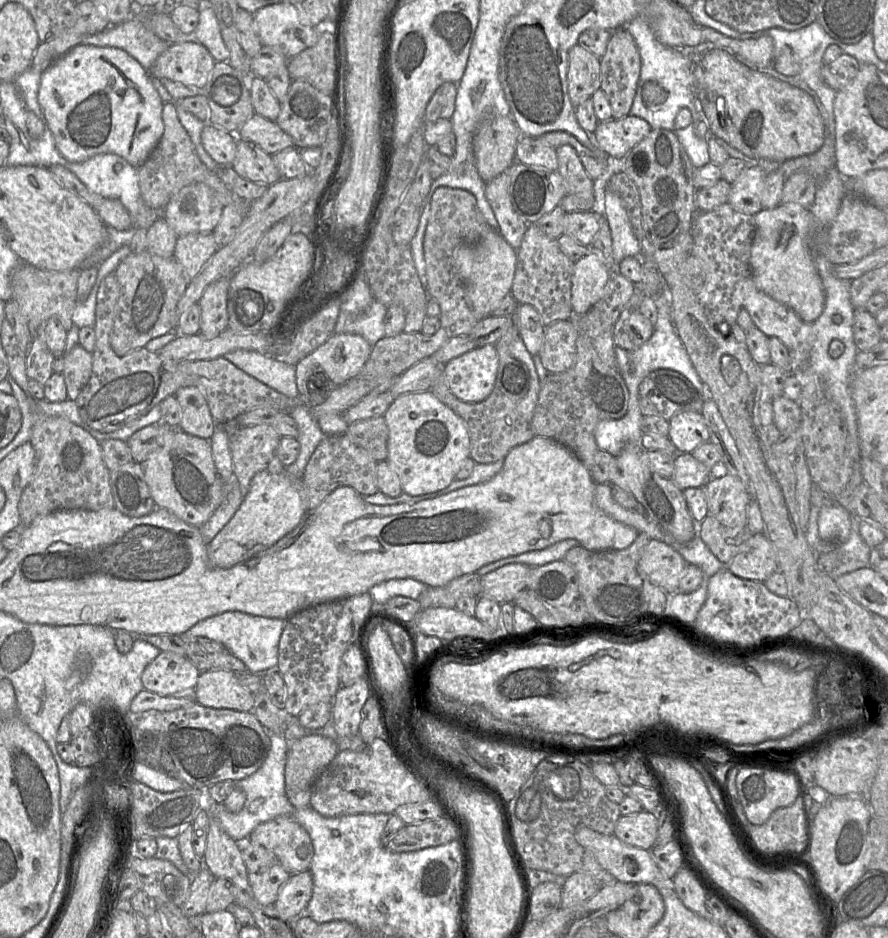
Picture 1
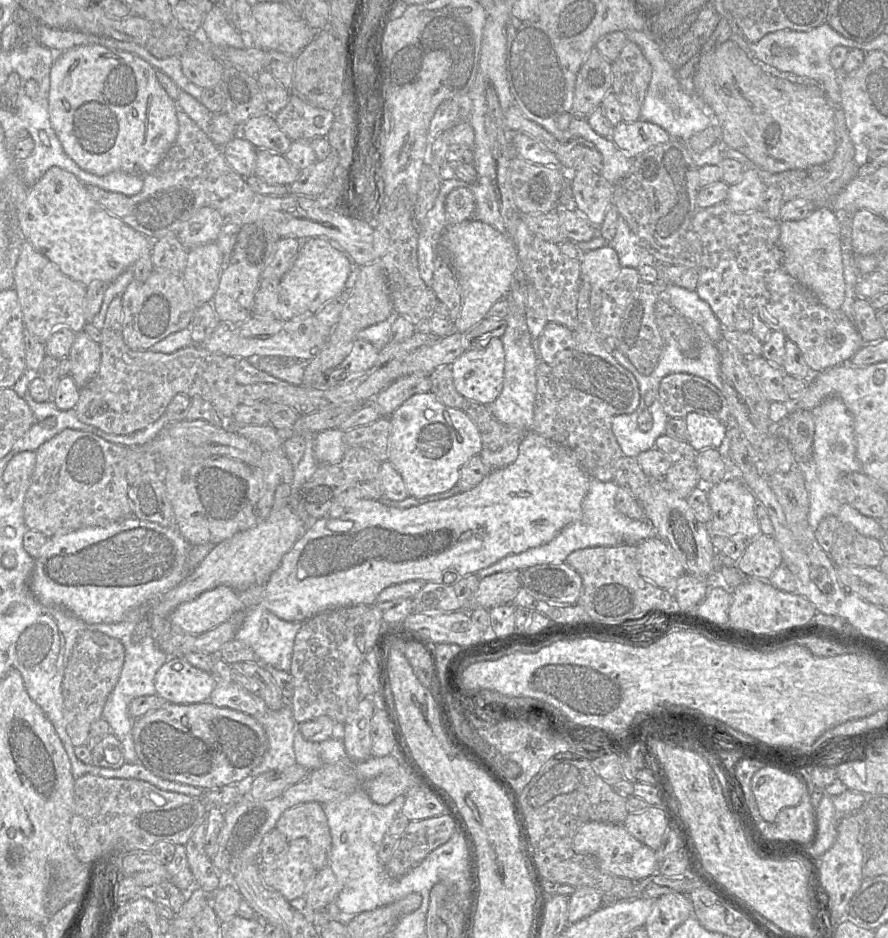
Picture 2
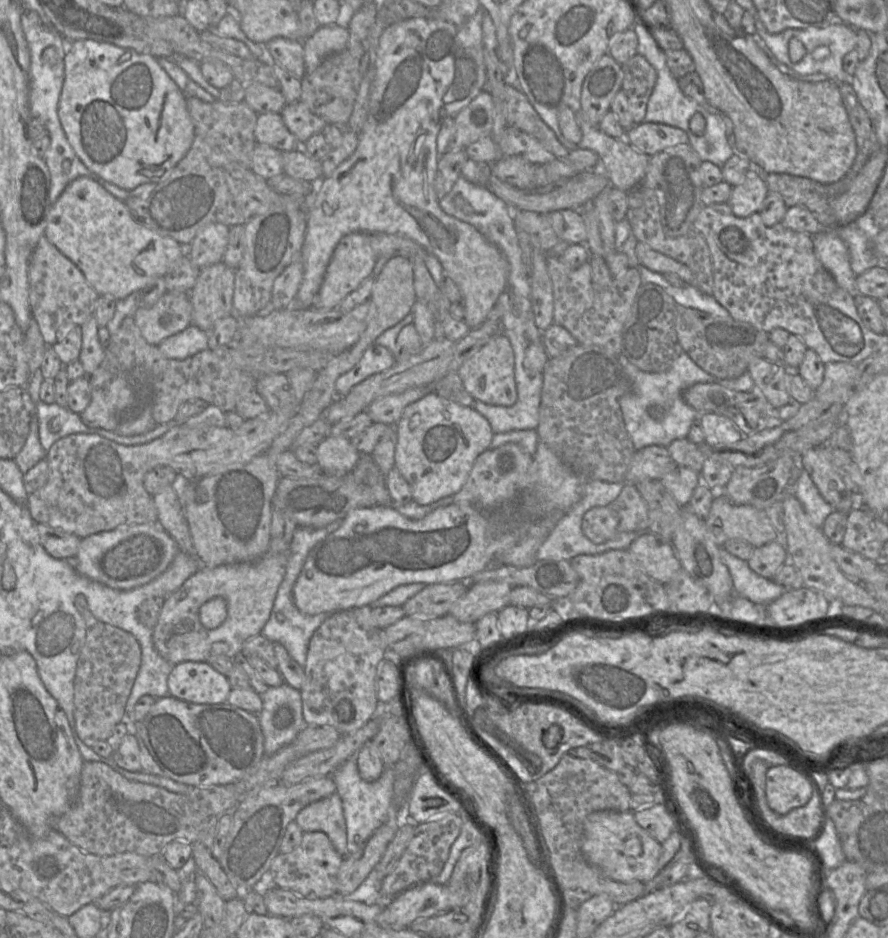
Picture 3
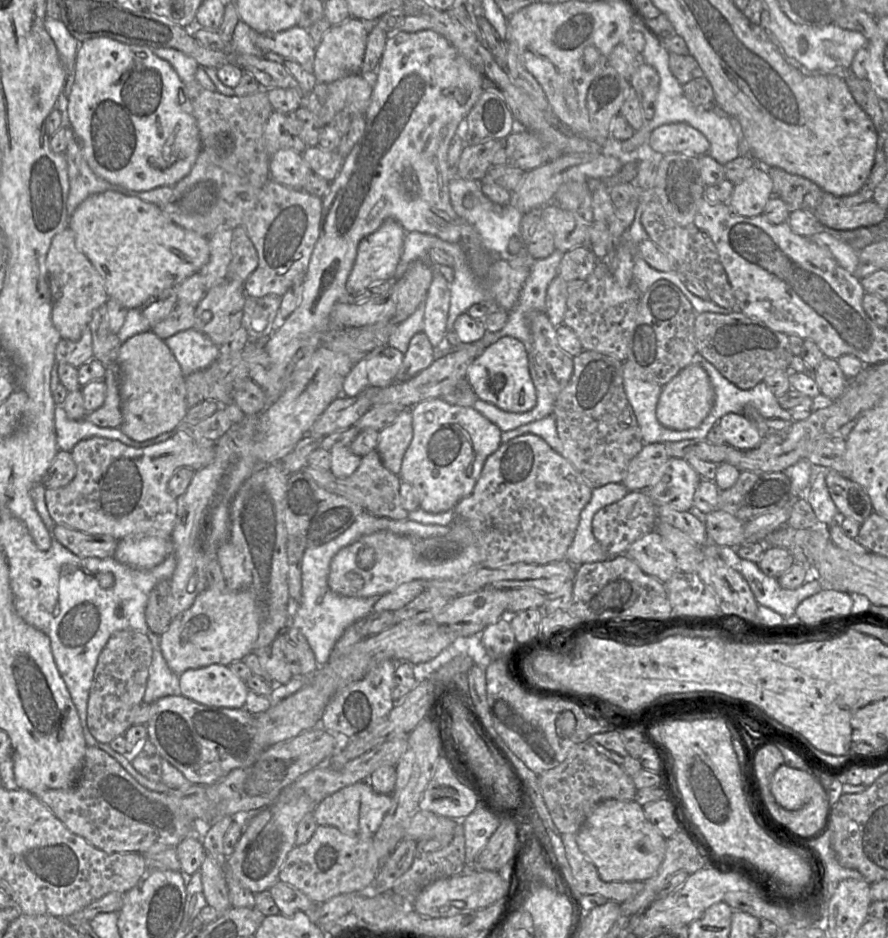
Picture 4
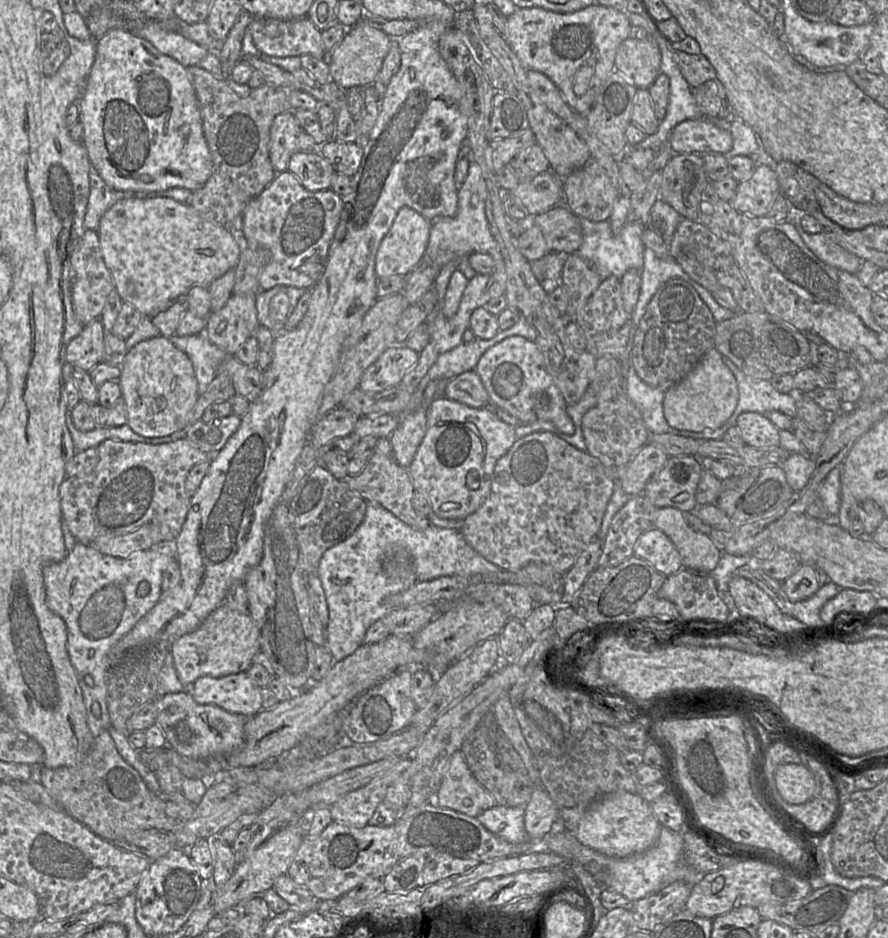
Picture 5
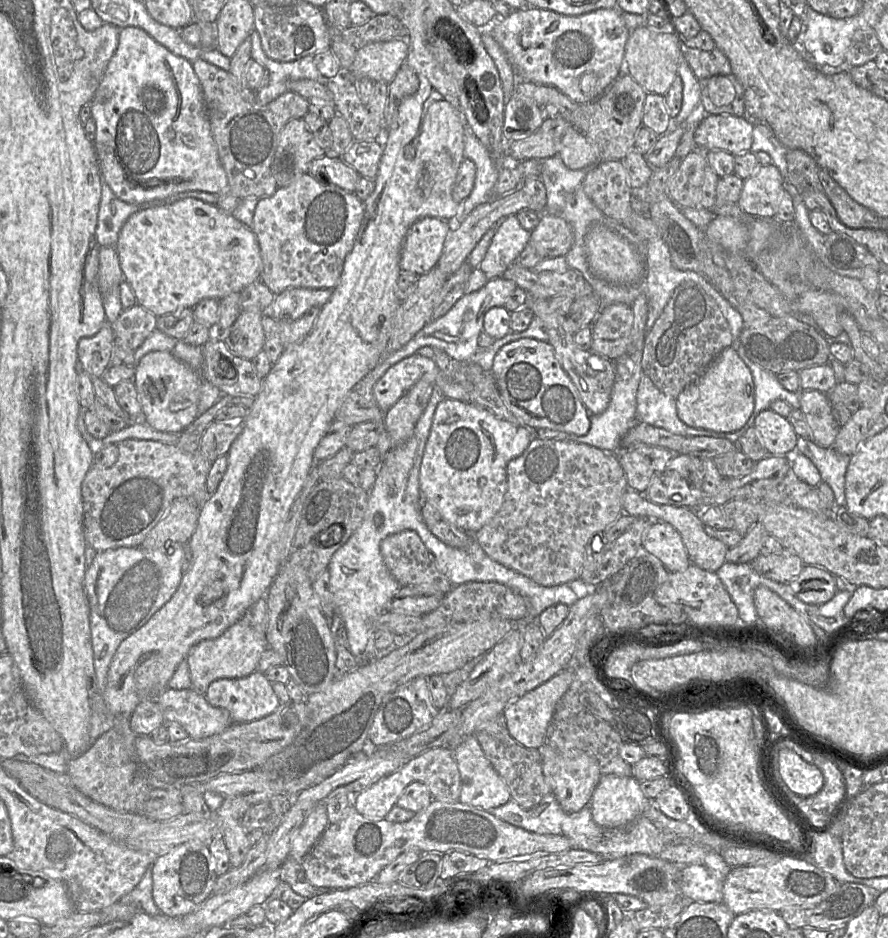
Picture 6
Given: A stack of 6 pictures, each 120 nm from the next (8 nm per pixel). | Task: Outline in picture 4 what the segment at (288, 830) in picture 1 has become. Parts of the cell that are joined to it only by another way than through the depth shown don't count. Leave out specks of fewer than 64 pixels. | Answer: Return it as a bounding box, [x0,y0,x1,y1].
[312,782,361,836]

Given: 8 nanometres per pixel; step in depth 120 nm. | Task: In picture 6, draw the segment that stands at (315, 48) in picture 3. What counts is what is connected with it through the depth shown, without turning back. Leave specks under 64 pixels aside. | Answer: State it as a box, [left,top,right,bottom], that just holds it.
[344,40,408,83]

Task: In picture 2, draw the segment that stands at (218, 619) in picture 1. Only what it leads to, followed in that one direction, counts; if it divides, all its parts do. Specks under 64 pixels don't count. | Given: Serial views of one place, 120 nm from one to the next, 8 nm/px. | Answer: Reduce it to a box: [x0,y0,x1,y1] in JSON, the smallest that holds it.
[235,606,302,672]

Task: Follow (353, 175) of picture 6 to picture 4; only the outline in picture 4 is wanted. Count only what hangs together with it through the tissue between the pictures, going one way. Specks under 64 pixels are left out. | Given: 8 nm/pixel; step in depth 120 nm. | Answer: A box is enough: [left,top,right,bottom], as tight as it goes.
[269,149,312,189]

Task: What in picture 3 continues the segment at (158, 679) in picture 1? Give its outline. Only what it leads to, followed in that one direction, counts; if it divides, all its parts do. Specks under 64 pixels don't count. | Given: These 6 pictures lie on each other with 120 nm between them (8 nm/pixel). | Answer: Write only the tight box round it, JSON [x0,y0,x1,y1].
[168,662,232,704]

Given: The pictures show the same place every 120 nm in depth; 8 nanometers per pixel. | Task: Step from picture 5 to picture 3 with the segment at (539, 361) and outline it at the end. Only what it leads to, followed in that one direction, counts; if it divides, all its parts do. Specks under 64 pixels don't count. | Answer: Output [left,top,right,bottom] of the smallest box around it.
[458,335,518,407]

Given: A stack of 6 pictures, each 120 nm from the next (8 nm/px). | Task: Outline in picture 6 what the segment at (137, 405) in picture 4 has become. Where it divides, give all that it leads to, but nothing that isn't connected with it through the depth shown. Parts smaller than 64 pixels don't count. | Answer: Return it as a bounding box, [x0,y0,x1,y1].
[132,351,199,434]

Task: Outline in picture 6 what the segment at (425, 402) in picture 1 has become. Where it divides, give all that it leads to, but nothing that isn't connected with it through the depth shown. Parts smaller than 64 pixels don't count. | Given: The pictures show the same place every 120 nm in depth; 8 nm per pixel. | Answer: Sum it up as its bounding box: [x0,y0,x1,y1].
[419,398,534,535]

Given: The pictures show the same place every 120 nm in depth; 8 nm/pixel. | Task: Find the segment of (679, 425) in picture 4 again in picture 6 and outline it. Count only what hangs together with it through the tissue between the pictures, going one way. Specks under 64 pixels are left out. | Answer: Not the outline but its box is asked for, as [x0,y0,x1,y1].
[675,346,755,432]

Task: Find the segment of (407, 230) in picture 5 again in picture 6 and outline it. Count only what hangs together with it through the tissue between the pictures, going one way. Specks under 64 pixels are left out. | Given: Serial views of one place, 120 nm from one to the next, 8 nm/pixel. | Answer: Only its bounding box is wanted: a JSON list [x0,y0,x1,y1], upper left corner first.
[401,217,451,275]

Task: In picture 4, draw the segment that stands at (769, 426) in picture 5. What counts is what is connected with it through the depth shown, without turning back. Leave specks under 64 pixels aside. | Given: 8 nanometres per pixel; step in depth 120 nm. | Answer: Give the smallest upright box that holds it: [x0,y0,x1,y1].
[720,413,764,450]

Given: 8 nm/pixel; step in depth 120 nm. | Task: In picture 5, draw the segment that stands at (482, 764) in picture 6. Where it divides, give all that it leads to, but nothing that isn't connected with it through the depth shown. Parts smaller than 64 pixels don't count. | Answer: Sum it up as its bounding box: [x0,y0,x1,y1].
[428,750,497,817]

